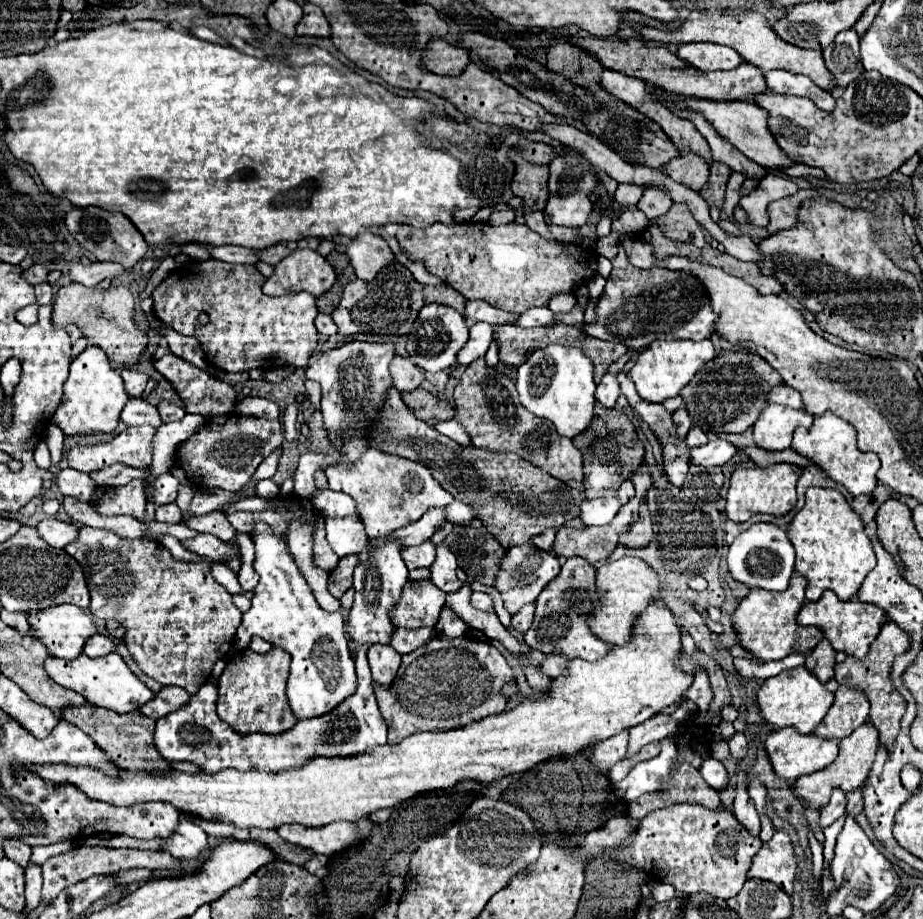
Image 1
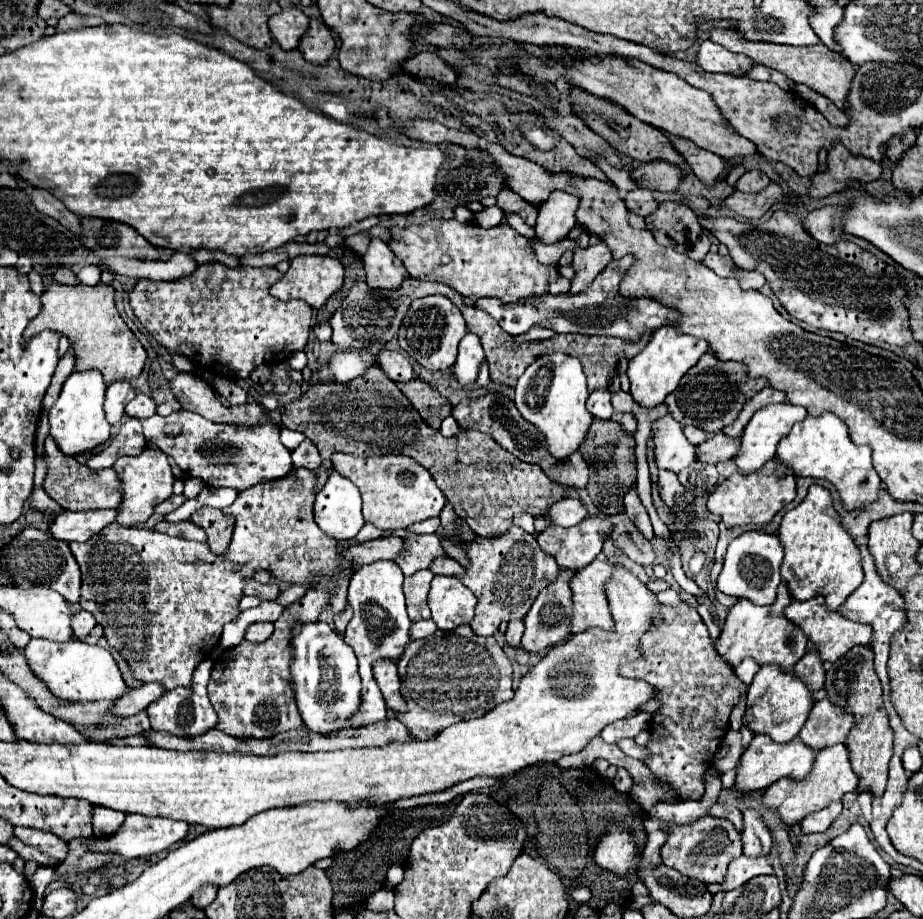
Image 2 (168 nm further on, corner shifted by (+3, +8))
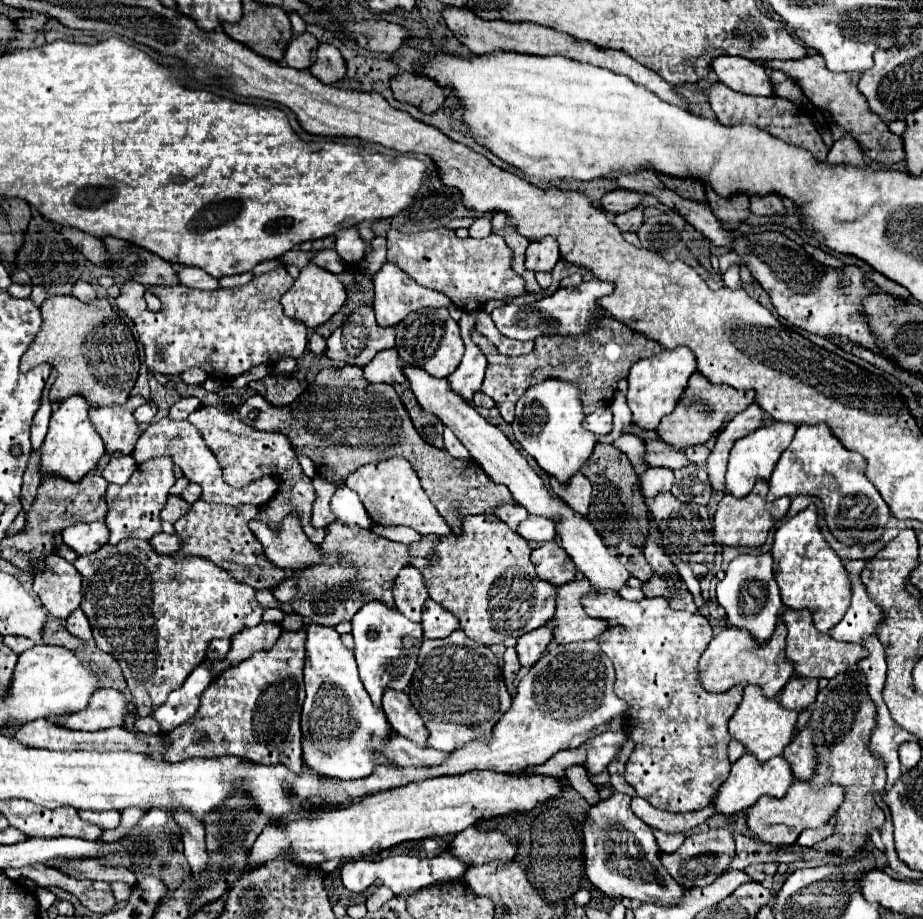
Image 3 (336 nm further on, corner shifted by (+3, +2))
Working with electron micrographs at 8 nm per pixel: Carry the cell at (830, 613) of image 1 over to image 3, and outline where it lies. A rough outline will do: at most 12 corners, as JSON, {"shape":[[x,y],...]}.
{"shape":[[786,609],[786,655],[802,677],[828,677],[868,655],[816,631],[812,611]]}

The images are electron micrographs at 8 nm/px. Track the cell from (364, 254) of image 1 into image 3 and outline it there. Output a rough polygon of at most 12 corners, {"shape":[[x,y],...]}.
{"shape":[[394,263],[374,275],[380,325],[396,325],[410,311],[448,307],[438,291],[420,287]]}

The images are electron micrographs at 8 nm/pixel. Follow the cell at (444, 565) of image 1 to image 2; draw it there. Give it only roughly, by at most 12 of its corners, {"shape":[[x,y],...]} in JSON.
{"shape":[[436,575],[432,619],[452,631],[474,617],[476,597],[456,577]]}

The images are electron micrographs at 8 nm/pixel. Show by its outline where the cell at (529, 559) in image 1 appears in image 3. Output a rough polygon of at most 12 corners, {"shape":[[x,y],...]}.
{"shape":[[488,515],[436,545],[428,593],[484,645],[552,619],[556,587]]}

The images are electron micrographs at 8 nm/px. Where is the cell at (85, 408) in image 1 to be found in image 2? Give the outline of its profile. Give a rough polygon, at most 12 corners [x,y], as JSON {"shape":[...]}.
{"shape":[[72,373],[48,411],[50,437],[76,457],[110,439],[106,383]]}

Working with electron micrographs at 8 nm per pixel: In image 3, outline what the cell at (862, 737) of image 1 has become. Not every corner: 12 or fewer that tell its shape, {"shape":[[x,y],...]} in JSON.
{"shape":[[798,781],[746,811],[756,839],[792,845],[844,801],[836,783]]}

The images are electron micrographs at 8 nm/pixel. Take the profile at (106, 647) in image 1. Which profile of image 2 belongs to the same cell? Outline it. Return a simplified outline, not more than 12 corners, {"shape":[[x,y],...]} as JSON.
{"shape":[[88,611],[72,615],[72,631],[78,639],[96,626]]}

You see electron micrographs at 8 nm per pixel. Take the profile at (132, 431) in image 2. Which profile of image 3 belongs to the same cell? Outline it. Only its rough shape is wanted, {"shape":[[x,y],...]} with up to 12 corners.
{"shape":[[114,453],[102,471],[108,483],[124,485],[136,461]]}

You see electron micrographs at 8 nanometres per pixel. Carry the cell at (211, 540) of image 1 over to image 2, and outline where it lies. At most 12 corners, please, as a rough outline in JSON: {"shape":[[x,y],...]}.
{"shape":[[192,521],[166,523],[154,527],[156,533],[206,541],[204,529]]}

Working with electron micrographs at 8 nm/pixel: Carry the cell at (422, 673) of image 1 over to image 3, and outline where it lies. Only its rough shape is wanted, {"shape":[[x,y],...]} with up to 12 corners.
{"shape":[[460,629],[424,639],[410,695],[444,753],[512,705],[498,657]]}

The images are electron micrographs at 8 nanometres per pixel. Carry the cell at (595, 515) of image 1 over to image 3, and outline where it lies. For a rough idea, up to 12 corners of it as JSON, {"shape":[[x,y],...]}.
{"shape":[[528,515],[518,533],[530,541],[556,537],[558,517]]}

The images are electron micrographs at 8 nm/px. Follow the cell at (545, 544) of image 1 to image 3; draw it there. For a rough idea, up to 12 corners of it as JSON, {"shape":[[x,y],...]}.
{"shape":[[522,505],[498,507],[500,517],[512,531],[528,517]]}

